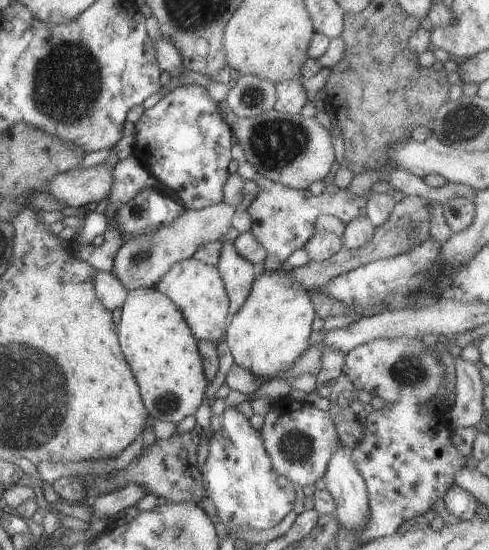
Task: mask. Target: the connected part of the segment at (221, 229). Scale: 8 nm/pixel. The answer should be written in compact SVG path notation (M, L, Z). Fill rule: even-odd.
M225 202L205 209L186 210L170 226L150 234L127 237L114 259L113 275L127 291L156 287L172 265L191 259L202 245L222 239L232 226L235 211L236 209Z

